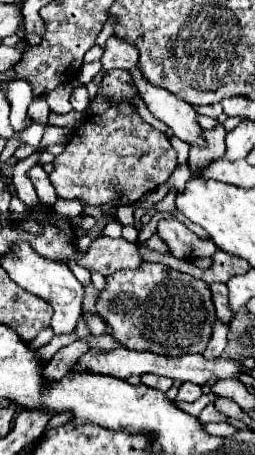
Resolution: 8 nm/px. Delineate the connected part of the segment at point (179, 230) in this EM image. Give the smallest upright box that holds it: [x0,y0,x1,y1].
[157,219,217,259]

